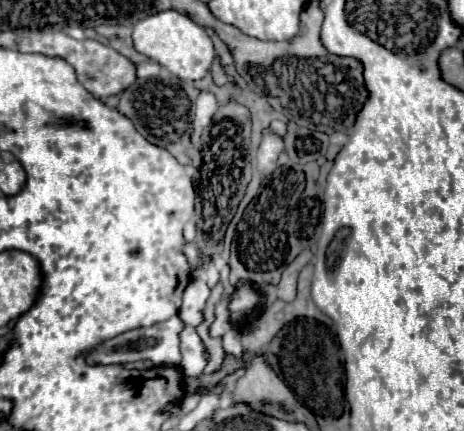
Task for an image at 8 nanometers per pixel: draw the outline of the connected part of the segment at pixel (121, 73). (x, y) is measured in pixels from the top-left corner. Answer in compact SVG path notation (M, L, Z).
M56 32L56 34L36 34L32 38L20 38L16 48L20 52L38 52L46 56L64 58L74 68L74 72L78 72L78 82L98 100L114 96L114 94L122 94L136 80L134 62L122 56L120 52L116 52L112 46L102 44L98 40L90 40L90 38L76 40L64 32Z

